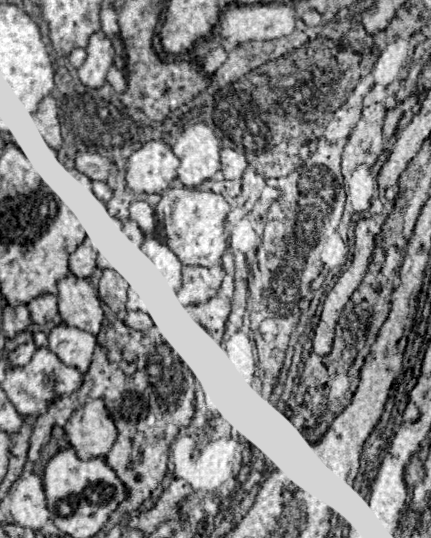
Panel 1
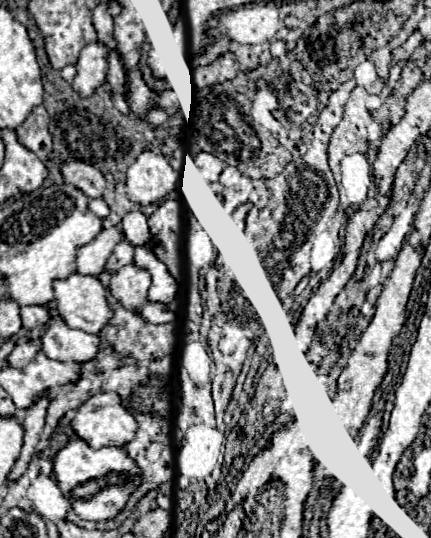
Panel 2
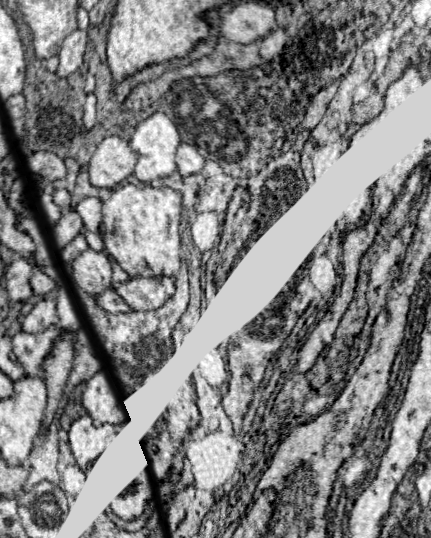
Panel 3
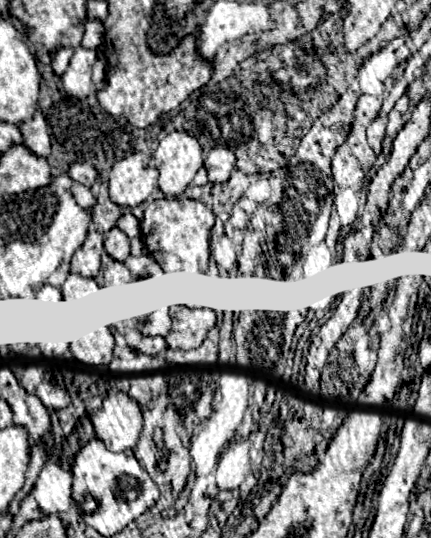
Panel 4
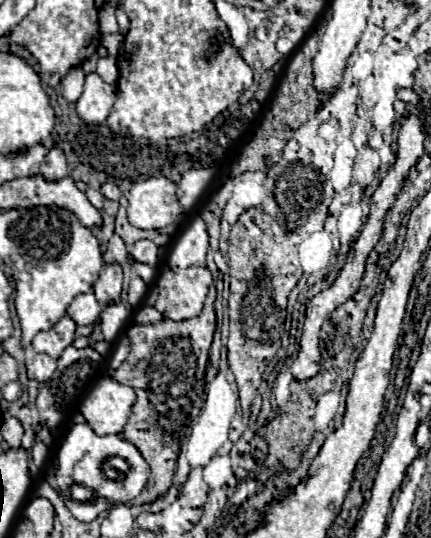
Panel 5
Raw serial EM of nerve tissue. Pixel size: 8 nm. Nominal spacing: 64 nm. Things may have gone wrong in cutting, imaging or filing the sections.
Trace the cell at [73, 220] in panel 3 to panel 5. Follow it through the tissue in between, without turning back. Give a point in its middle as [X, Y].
[108, 288]

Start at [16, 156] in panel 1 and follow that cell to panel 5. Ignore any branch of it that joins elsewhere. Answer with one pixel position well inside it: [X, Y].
[25, 192]

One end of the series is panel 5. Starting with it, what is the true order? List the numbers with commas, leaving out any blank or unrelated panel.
5, 4, 1, 2, 3

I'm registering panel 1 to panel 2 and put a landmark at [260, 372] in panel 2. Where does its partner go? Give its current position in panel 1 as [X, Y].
[302, 353]

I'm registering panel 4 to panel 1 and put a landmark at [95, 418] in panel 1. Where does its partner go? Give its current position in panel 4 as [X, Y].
[115, 408]

